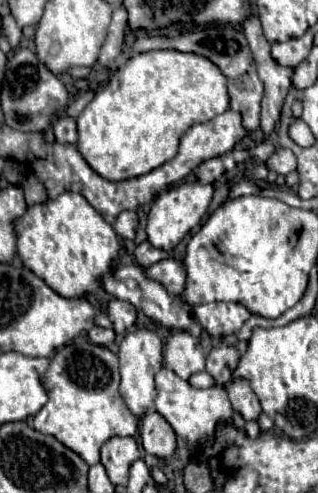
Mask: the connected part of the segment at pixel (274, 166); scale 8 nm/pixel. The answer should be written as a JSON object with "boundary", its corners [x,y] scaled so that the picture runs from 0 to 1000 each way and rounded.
{"boundary":[[[871,300],[840,325],[833,325],[833,333],[840,333],[840,341],[846,345],[858,345],[858,349],[871,349],[871,353],[909,353],[909,349],[921,349],[928,341],[934,341],[934,325],[928,325],[928,312],[915,308],[915,304],[903,304],[903,300]]]}

